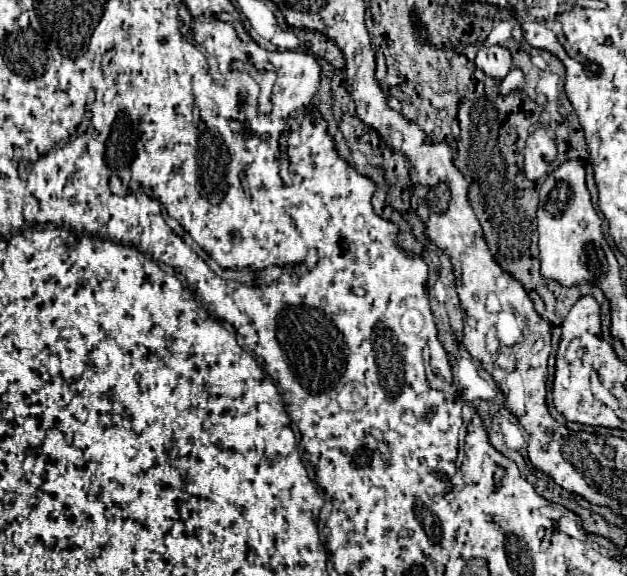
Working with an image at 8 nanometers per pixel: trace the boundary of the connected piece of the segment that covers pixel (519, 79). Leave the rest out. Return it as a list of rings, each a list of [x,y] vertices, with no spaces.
[[[513,68],[509,74],[499,81],[499,94],[506,96],[514,90],[520,89],[524,84],[524,74],[520,69]]]

